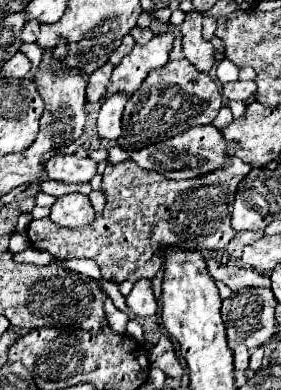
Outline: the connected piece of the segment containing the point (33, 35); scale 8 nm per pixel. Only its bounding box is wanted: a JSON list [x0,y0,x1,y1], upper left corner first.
[20,20,40,42]

